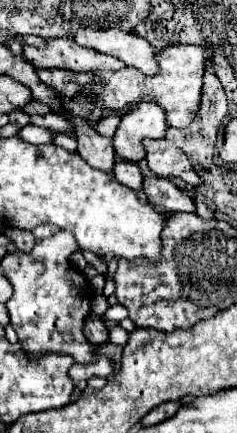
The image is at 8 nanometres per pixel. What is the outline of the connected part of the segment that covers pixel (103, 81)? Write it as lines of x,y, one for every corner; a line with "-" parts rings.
171,46
171,48
163,48
157,52
155,56
157,64
161,66
161,70
155,76
145,76
135,68
121,68
117,72
67,72
67,70
37,70
39,80
51,88
55,88
57,96
67,102
67,118
83,118
87,122
91,120
101,120
107,118
111,114
119,114
123,116
129,106
139,104
141,100
145,102
155,102
165,110
167,116
167,124
173,128
185,128
197,114
199,108
199,100
201,100
201,86
203,86
203,70
205,70
205,62
211,60
211,52
203,50
201,46

